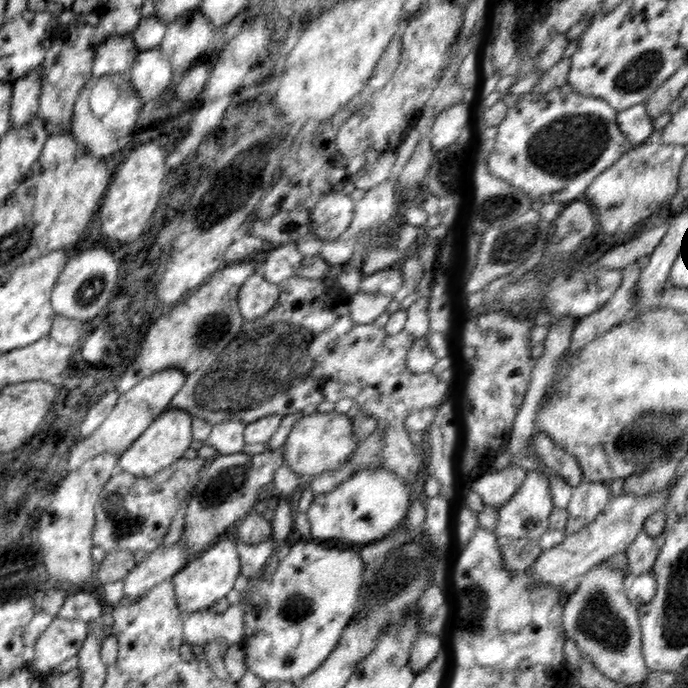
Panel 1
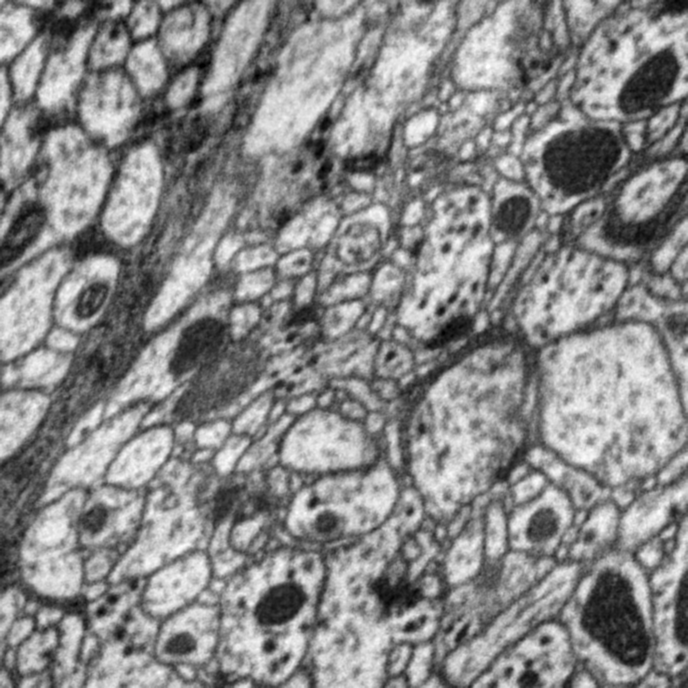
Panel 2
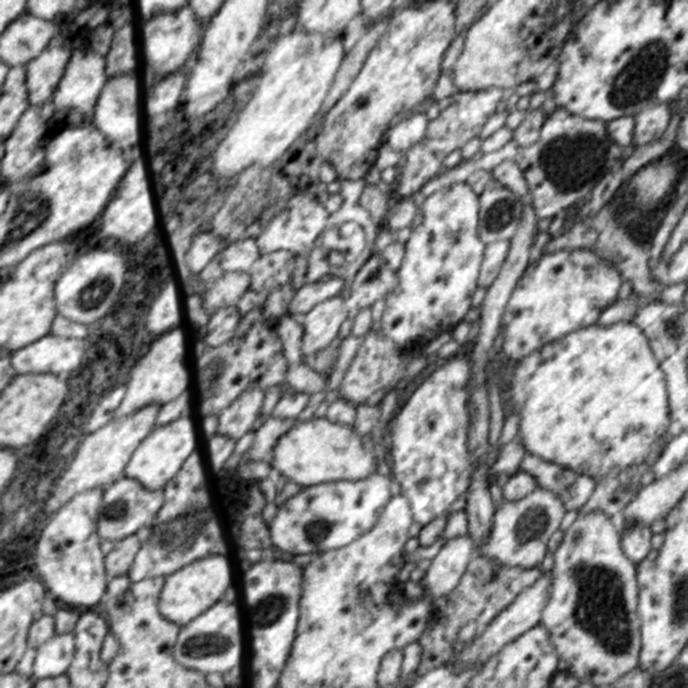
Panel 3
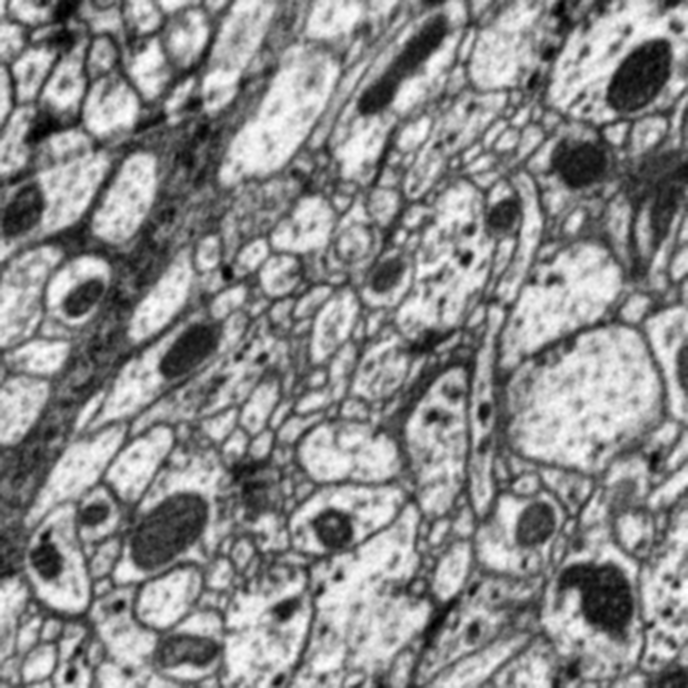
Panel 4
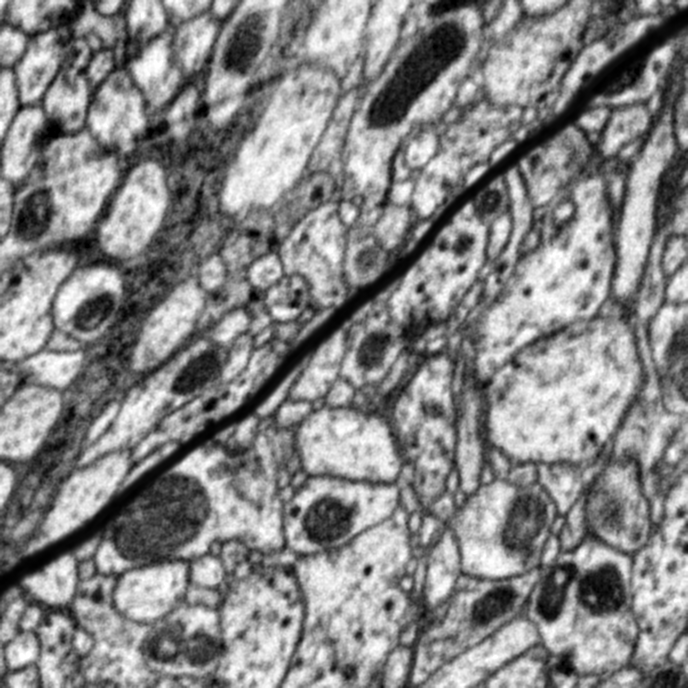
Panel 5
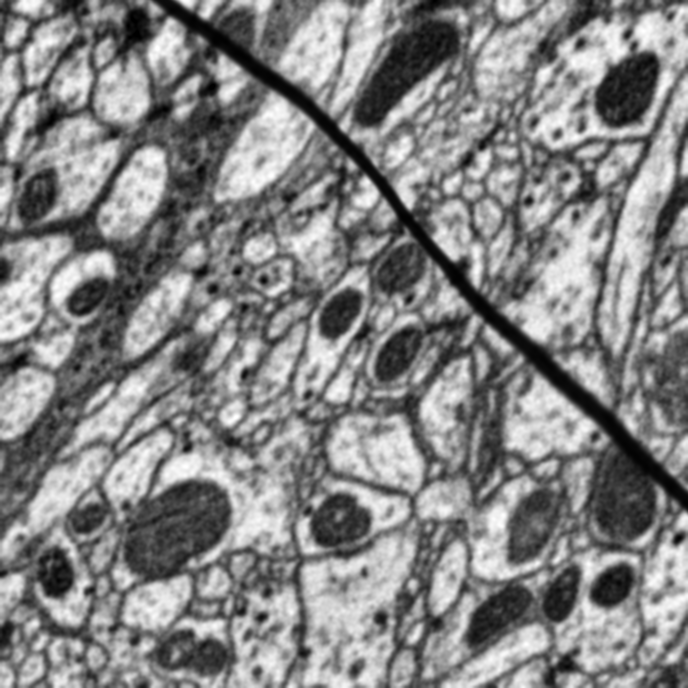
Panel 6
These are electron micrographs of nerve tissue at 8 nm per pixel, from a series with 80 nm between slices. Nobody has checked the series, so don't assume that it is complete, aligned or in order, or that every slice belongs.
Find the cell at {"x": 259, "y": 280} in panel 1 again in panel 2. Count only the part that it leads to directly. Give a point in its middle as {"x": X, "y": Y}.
{"x": 244, "y": 317}

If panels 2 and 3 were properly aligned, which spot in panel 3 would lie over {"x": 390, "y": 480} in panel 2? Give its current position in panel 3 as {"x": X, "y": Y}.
{"x": 376, "y": 487}

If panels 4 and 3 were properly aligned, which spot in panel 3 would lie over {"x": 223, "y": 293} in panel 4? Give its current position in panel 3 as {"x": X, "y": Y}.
{"x": 207, "y": 296}

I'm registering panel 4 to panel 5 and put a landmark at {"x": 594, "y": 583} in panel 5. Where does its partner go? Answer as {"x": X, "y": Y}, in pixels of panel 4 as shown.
{"x": 598, "y": 588}

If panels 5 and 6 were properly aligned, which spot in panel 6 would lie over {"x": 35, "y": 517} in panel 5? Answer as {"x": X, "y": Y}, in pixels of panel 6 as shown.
{"x": 24, "y": 497}

